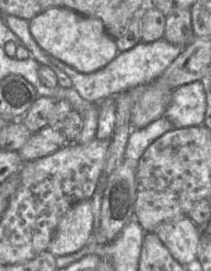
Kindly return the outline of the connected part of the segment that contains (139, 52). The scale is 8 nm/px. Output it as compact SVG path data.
M165 38L154 42L140 41L133 48L120 52L105 67L91 73L81 73L54 56L48 55L49 60L65 72L72 81L73 88L87 101L99 103L115 97L120 92L130 90L136 86L145 85L160 77L170 64L183 51L183 47L169 43Z

